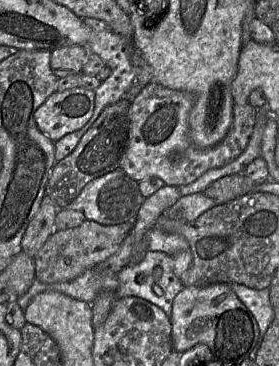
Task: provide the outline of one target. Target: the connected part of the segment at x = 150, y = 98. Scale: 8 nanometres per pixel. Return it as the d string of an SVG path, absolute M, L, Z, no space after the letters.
M153 81L141 89L140 93L130 102L129 133L120 161L120 168L130 178L140 182L148 177L159 177L165 185L181 187L193 183L210 169L220 168L231 163L244 152L253 132L257 109L249 104L234 104L232 124L224 139L213 147L199 148L194 145L189 134L189 114L193 104L192 95L169 89Z

